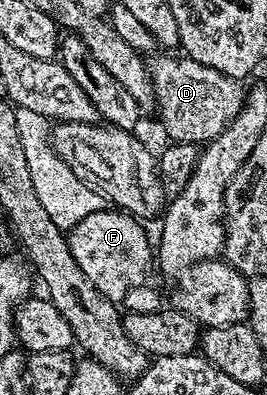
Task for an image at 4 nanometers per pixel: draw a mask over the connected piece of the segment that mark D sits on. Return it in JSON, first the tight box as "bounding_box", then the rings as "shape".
{"bounding_box":[148,54,246,146],"shape":[[[173,54],[161,55],[165,56],[150,59],[148,65],[149,76],[159,97],[160,111],[165,111],[165,132],[170,136],[168,139],[178,144],[204,146],[219,134],[223,134],[223,130],[241,113],[241,107],[245,105],[246,89],[244,87],[241,89],[243,84],[240,79],[227,77],[219,70],[211,66],[203,66],[203,62],[191,60],[184,54],[178,54],[177,57],[173,57]]]}

